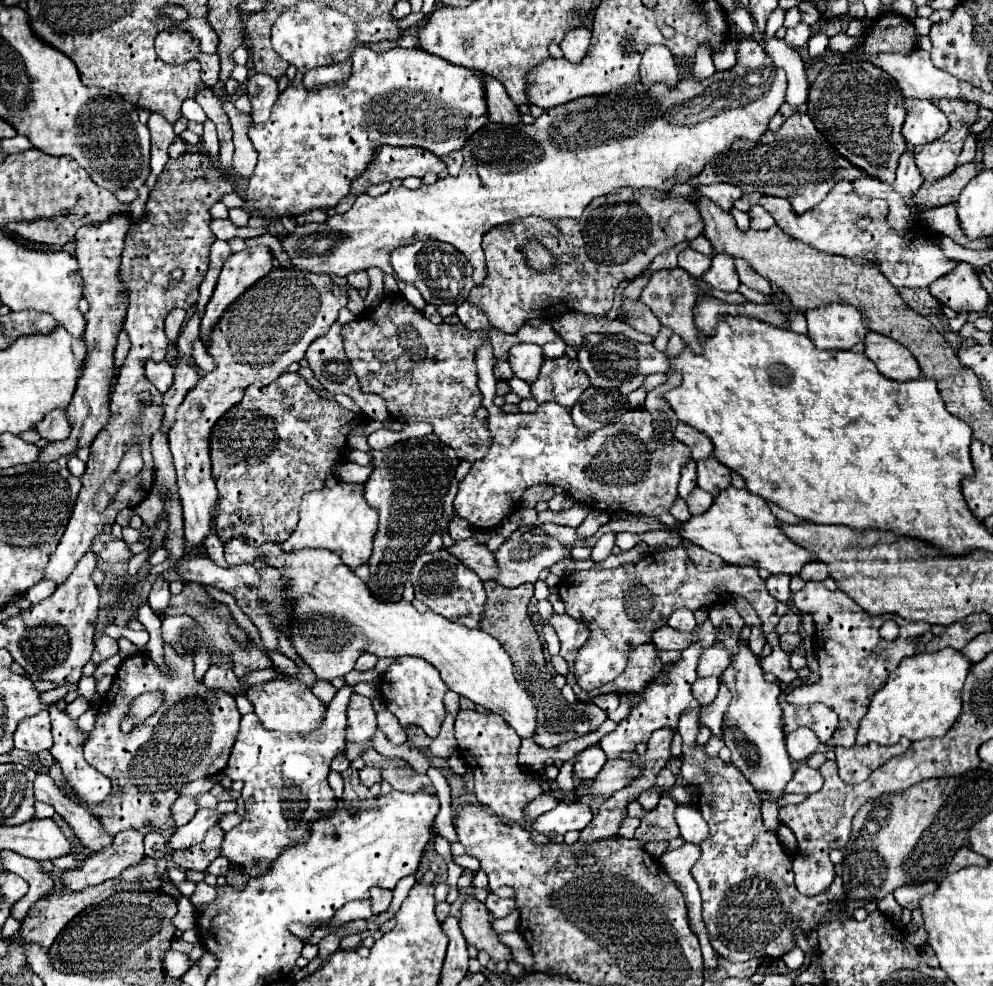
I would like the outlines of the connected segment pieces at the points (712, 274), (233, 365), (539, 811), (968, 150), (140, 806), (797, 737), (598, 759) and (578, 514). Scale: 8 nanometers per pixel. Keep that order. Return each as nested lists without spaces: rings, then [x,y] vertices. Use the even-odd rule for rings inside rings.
[[[713,255],[711,257],[711,267],[709,271],[701,277],[707,285],[721,289],[721,291],[737,291],[739,289],[739,277],[733,267],[733,257],[729,255]]]
[[[273,269],[265,275],[257,285],[253,285],[241,299],[237,299],[221,317],[217,327],[211,333],[211,343],[207,345],[207,353],[215,359],[217,369],[207,373],[195,389],[191,389],[177,411],[177,423],[169,431],[169,447],[173,453],[173,463],[177,471],[177,493],[181,495],[183,521],[185,521],[185,539],[191,545],[201,545],[209,535],[211,511],[217,501],[217,487],[211,475],[211,459],[209,459],[209,431],[213,431],[213,423],[225,415],[231,407],[241,403],[243,393],[253,383],[269,385],[279,375],[283,375],[289,365],[299,363],[305,357],[307,347],[321,335],[329,331],[329,327],[337,321],[339,309],[347,305],[347,289],[333,283],[331,275],[317,275],[295,269]]]
[[[541,793],[539,799],[533,799],[533,803],[529,803],[529,807],[525,809],[525,813],[527,813],[529,819],[537,819],[537,815],[543,815],[543,813],[551,811],[557,803],[559,801],[555,797],[551,797],[547,793]]]
[[[971,133],[971,135],[967,137],[967,141],[965,141],[965,147],[963,147],[961,155],[959,155],[959,165],[969,163],[969,161],[975,159],[975,143],[977,143],[977,139],[975,139],[975,135]]]
[[[167,645],[165,657],[171,671],[175,673],[173,677],[165,677],[161,671],[157,671],[147,653],[139,653],[123,661],[117,677],[113,679],[113,713],[101,699],[95,727],[85,743],[89,765],[101,773],[109,773],[109,779],[113,779],[113,791],[107,797],[107,823],[101,823],[109,835],[117,835],[125,829],[141,829],[147,825],[159,831],[175,827],[171,805],[179,797],[179,791],[183,785],[195,779],[223,773],[239,731],[239,711],[235,707],[235,699],[219,691],[209,691],[203,683],[199,683],[193,675],[191,655],[179,657],[175,655],[173,647]],[[155,689],[165,693],[159,711],[131,735],[121,733],[119,723],[127,715],[131,701],[139,693]],[[107,745],[113,747],[113,759],[105,755]],[[211,765],[215,765],[215,771],[209,771]]]
[[[799,727],[791,735],[787,735],[785,741],[787,741],[787,753],[793,761],[805,761],[821,745],[817,735],[807,727]]]
[[[591,745],[591,747],[587,747],[585,751],[581,751],[577,755],[573,771],[581,781],[593,781],[597,777],[597,773],[601,771],[601,767],[605,765],[605,761],[607,761],[607,757],[601,751],[601,747]]]
[[[575,503],[571,509],[565,509],[565,511],[561,511],[561,513],[555,513],[553,517],[551,517],[551,521],[555,523],[555,525],[567,525],[567,527],[579,527],[581,523],[583,523],[583,519],[587,517],[587,513],[589,513],[591,509],[587,507],[587,505],[579,505],[579,503]]]

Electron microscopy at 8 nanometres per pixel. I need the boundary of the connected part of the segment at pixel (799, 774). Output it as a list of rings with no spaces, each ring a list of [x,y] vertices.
[[[799,763],[799,767],[793,773],[793,779],[789,781],[789,785],[785,787],[787,793],[803,793],[803,795],[811,795],[817,793],[823,787],[823,777],[817,769],[811,769],[805,763]]]

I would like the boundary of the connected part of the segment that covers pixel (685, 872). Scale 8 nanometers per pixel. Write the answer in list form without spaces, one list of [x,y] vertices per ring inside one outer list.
[[[685,843],[683,847],[669,851],[661,857],[661,865],[665,869],[665,873],[677,883],[679,891],[685,897],[685,905],[689,911],[689,925],[693,929],[693,933],[699,937],[701,943],[701,951],[703,951],[703,959],[705,959],[705,967],[707,969],[717,969],[719,967],[719,957],[717,953],[711,949],[703,919],[701,919],[701,895],[697,889],[697,883],[693,881],[689,869],[693,867],[693,863],[701,857],[701,847]]]

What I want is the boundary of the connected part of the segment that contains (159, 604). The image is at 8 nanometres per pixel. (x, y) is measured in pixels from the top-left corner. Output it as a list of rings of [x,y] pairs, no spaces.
[[[159,575],[155,581],[153,581],[153,587],[151,587],[151,593],[149,593],[149,605],[155,613],[163,613],[163,609],[169,605],[169,581]]]

